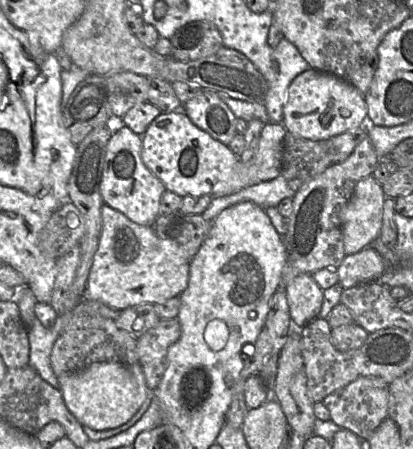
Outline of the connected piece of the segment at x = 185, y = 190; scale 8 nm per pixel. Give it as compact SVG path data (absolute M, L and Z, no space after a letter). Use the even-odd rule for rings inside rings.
M183 109L161 112L141 135L141 159L166 190L180 197L227 196L281 174L285 133L286 129L282 123L264 124L254 155L250 160L242 162L228 146L193 124Z

